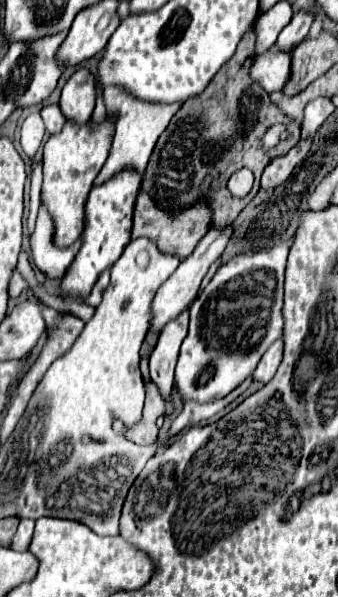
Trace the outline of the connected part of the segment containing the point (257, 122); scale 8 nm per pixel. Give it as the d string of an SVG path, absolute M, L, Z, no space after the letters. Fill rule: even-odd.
M254 31L244 35L232 61L228 61L216 73L216 79L208 83L202 95L188 99L188 103L180 107L180 111L172 117L170 127L160 135L144 171L140 189L148 191L156 207L162 211L174 215L176 211L188 209L196 201L206 201L212 211L210 227L226 227L234 223L240 211L258 193L260 175L268 161L284 155L298 143L300 127L292 123L292 119L288 119L282 111L278 111L270 103L268 93L258 85L252 85L248 77L248 69L254 59L254 39ZM276 123L286 125L288 137L278 147L264 151L260 147L260 137L264 137L266 129ZM242 167L250 167L254 171L254 187L246 197L238 199L230 195L228 179L236 169Z

